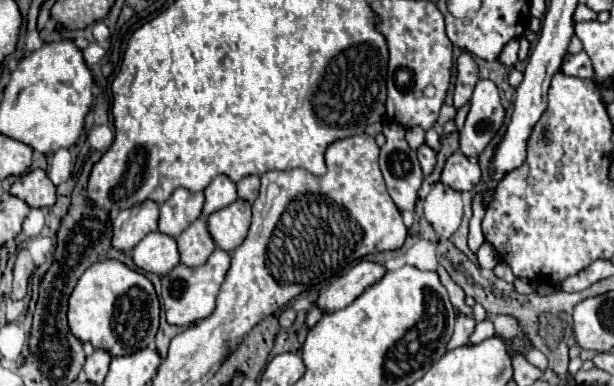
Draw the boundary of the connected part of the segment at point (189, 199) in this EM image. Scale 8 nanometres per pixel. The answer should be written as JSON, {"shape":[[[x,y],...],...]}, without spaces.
{"shape":[[[177,188],[167,202],[161,204],[159,230],[177,238],[193,220],[201,216],[205,196],[203,192],[191,192],[187,188]]]}

